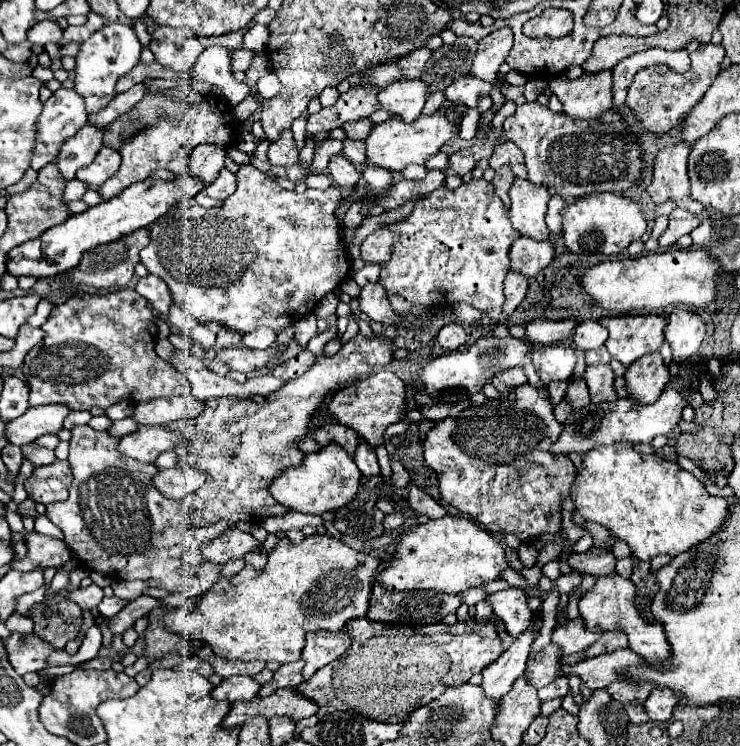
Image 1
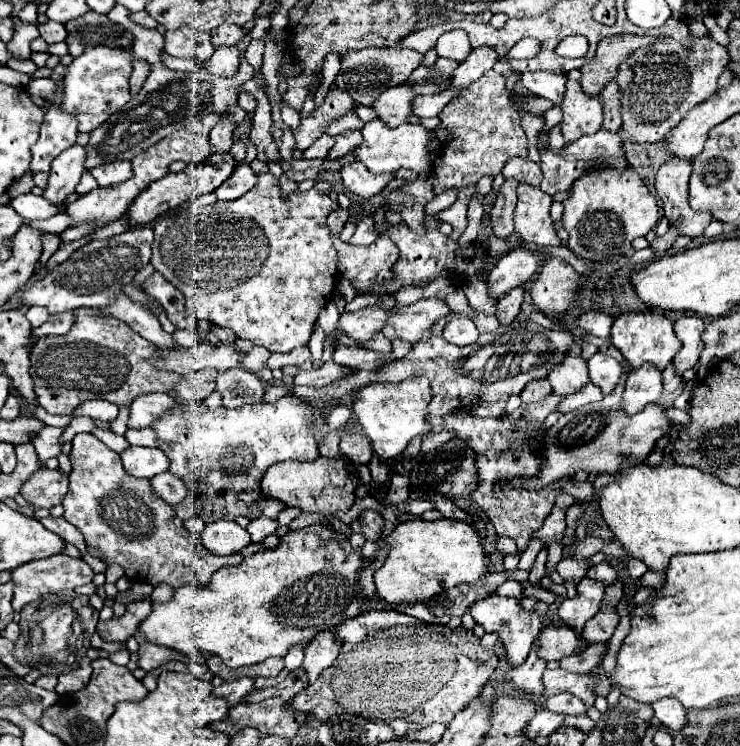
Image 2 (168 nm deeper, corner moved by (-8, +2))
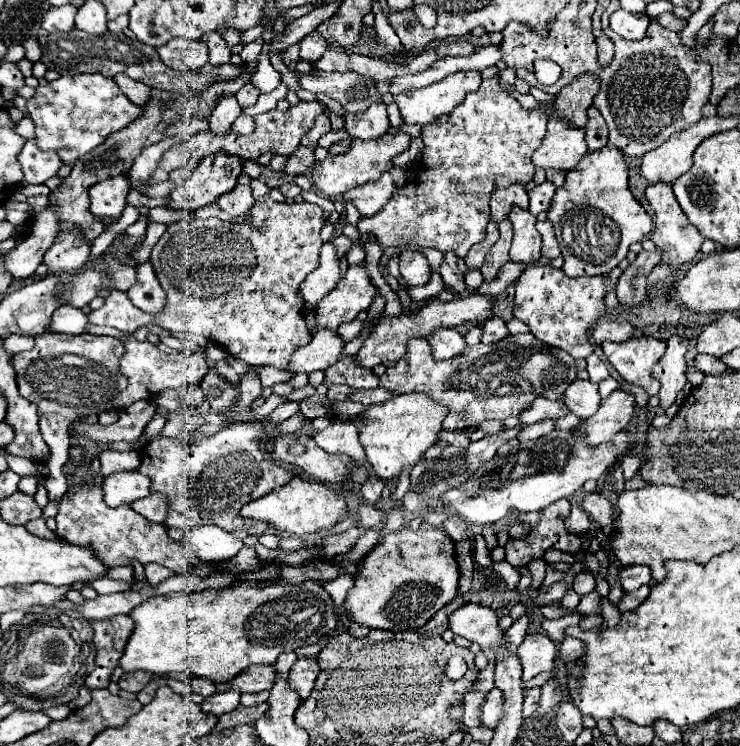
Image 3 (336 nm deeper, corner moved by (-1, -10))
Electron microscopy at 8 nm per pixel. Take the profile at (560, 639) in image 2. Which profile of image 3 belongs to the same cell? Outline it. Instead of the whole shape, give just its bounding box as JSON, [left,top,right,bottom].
[518,634,556,680]

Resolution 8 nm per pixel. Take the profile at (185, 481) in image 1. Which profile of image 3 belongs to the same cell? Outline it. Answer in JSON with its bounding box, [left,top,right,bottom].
[132,492,168,522]

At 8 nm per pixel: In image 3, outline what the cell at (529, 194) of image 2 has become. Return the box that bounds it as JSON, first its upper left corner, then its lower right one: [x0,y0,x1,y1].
[510,208,542,262]

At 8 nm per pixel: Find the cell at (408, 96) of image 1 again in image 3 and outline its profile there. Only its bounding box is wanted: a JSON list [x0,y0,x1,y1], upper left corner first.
[344,102,390,140]

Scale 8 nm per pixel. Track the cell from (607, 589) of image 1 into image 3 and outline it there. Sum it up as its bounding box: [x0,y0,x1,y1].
[560,638,584,662]

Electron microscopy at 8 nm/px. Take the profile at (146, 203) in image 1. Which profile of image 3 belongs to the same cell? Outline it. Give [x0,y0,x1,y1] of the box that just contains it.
[168,154,242,210]

